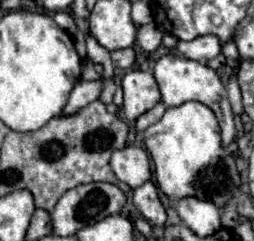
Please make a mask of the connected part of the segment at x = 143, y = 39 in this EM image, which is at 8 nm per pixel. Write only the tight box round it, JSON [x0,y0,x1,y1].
[136,23,164,53]

